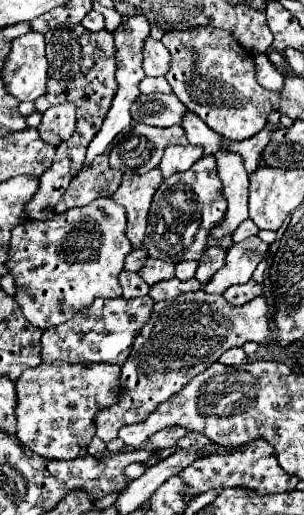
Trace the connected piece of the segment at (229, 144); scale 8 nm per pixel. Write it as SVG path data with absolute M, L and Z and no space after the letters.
M261 130L253 137L241 142L223 139L223 146L230 151L239 153L244 160L244 167L248 174L252 173L259 166L259 158L261 151L270 141L270 133L272 130Z

